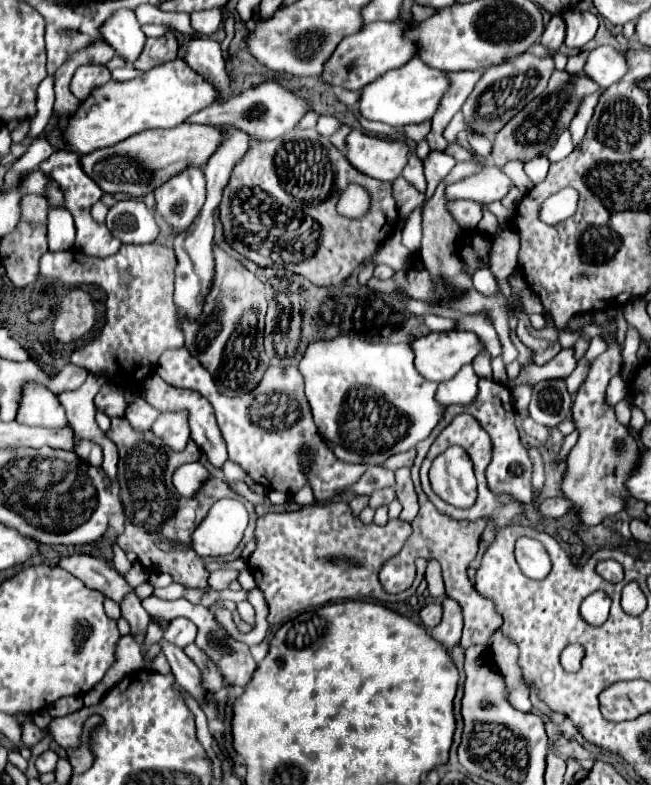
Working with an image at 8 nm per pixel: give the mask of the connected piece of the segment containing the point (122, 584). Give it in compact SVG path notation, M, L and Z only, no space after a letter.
M75 554L61 558L59 566L71 572L73 576L77 576L87 588L93 588L101 592L105 598L111 598L115 602L121 602L135 590L113 566L89 554Z

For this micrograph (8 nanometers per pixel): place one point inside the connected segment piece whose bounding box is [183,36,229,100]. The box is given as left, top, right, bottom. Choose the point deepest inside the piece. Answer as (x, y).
(203, 54)

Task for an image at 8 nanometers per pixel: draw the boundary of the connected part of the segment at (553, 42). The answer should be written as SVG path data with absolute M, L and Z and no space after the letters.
M555 14L543 32L541 44L555 54L559 50L559 46L563 44L563 40L565 40L565 24L563 24L563 18L559 14Z

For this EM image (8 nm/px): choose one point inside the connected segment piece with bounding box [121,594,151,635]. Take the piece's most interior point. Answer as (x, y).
(138, 619)

